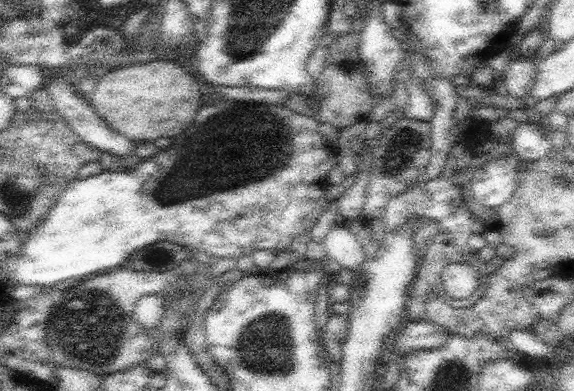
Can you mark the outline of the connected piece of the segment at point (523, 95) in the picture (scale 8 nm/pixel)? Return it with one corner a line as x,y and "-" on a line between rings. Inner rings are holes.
518,58
510,63
503,75
499,76
501,86
510,95
524,104
530,103
530,96
537,76
538,66
534,59

